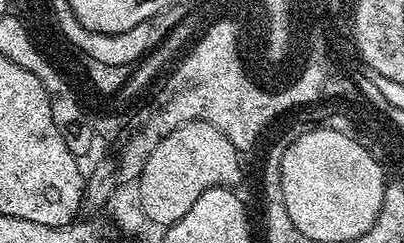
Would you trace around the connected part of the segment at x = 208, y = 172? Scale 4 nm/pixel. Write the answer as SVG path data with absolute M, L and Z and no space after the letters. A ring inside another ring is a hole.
M193 120L172 130L160 146L148 154L144 170L136 181L140 206L147 221L151 225L169 226L192 210L196 198L200 198L204 190L238 186L234 185L242 180L242 164L238 156L240 149L208 122Z

